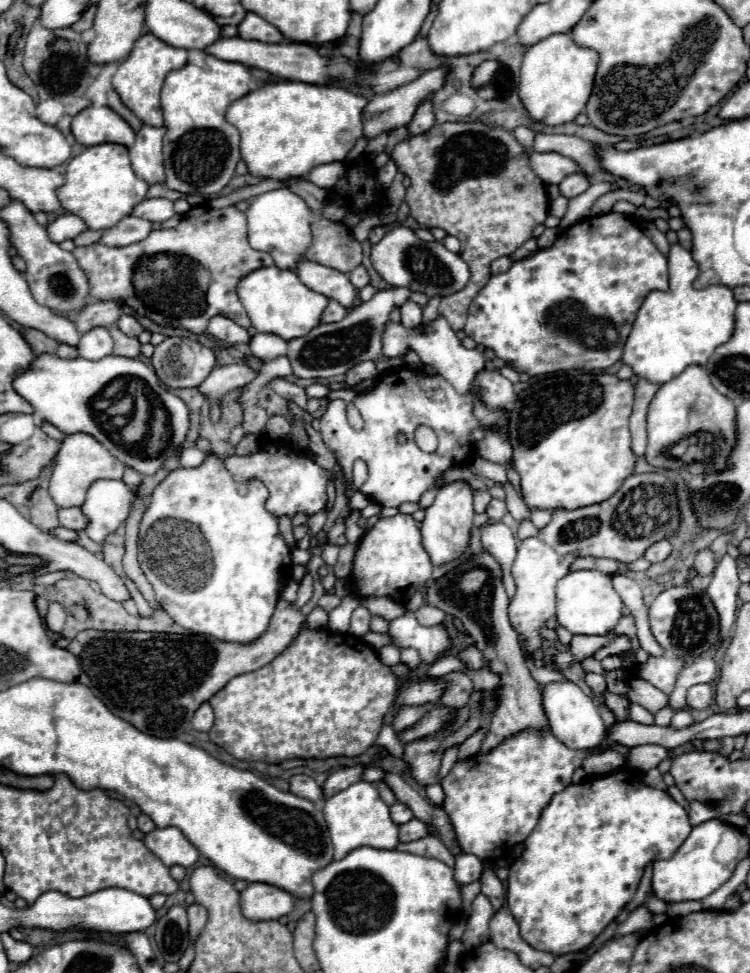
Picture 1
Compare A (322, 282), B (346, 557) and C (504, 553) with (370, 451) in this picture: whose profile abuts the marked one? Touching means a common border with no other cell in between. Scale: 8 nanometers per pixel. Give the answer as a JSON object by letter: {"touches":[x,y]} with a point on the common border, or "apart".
{"A":"apart","B":"apart","C":"apart"}

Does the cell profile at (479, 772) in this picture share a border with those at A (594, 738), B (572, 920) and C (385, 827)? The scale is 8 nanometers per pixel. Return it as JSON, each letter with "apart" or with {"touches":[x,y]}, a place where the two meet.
{"A":{"touches":[565,744]},"B":{"touches":[543,807]},"C":"apart"}

